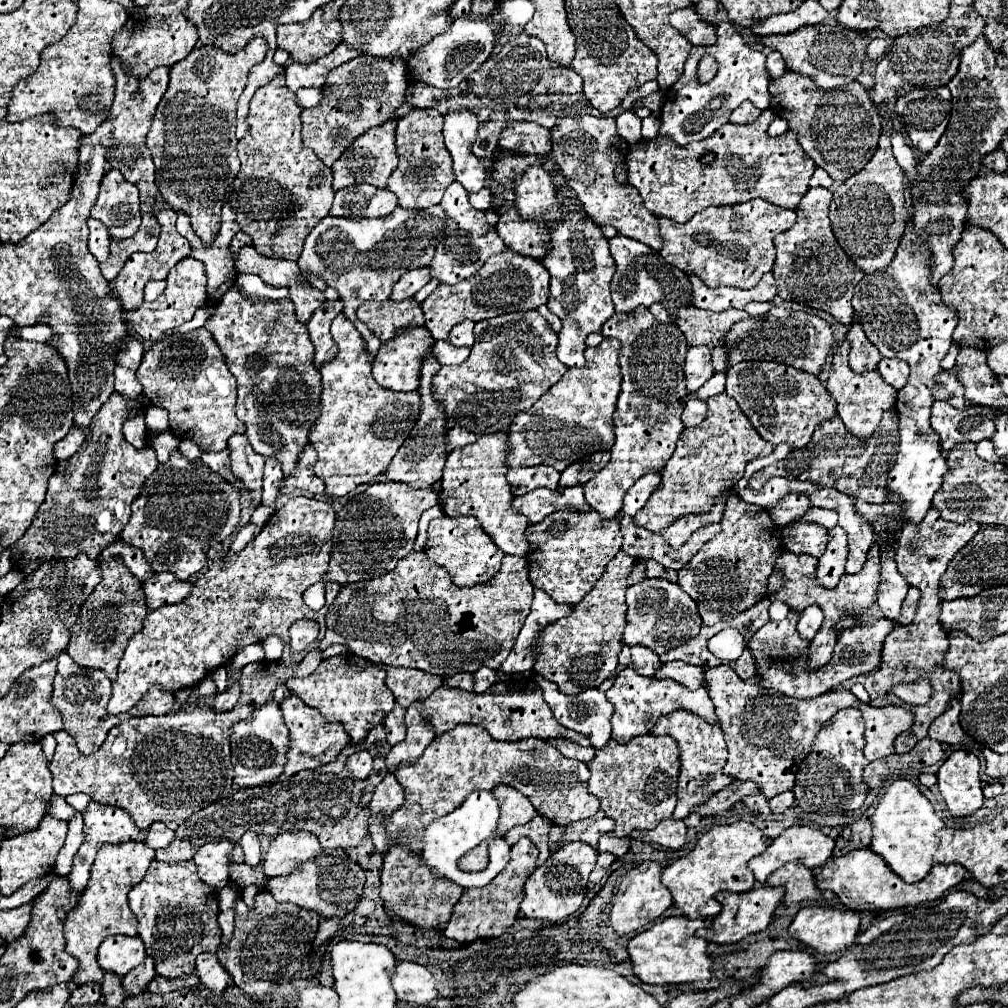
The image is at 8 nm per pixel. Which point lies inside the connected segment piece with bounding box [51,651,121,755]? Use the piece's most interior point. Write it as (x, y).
(81, 694)

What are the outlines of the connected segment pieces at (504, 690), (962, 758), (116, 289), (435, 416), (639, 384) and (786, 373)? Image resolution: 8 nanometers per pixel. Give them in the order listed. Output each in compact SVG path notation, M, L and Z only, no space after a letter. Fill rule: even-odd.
M531 677L501 681L495 687L487 689L485 693L473 693L473 691L469 693L469 691L461 691L455 687L441 685L439 689L435 689L435 693L431 693L425 699L423 717L427 717L431 721L433 731L437 735L453 729L459 723L473 723L473 725L485 727L489 731L489 735L497 741L521 741L527 737L541 737L541 739L565 737L565 739L573 739L575 743L579 743L583 747L591 745L585 735L581 735L577 731L563 729L555 721L553 711L543 701L541 689L537 687L537 683Z
M953 751L949 755L949 759L941 765L941 769L937 771L937 785L939 791L947 803L947 809L953 817L965 817L965 815L973 815L985 801L983 791L981 791L981 779L979 779L979 759L975 753L971 751Z
M165 209L165 211L159 211L157 213L157 221L161 225L161 235L159 235L159 243L155 247L153 253L135 253L129 257L129 261L125 263L125 267L121 269L121 273L117 275L117 279L113 279L109 283L109 289L111 289L111 297L119 301L121 307L125 309L137 309L137 305L143 301L143 287L149 279L165 279L167 273L171 271L171 267L175 263L179 263L181 259L189 257L191 255L191 245L185 237L181 237L175 229L175 219L177 219L177 213L173 209Z
M429 351L423 361L421 361L421 379L419 379L419 395L421 395L421 413L419 419L415 423L415 427L411 429L407 441L399 447L399 453L393 457L391 465L387 467L387 477L391 481L401 481L401 483L409 483L415 489L423 487L423 485L433 485L435 481L441 479L441 471L443 465L447 461L447 451L445 451L445 435L447 435L447 415L443 405L433 397L433 377L435 373L441 369L441 363L437 361L437 357L433 355L433 351Z
M647 307L631 313L615 313L601 329L603 337L621 341L621 393L615 413L615 445L611 461L605 469L595 473L585 485L585 499L601 519L609 521L621 511L625 491L645 473L661 471L671 457L675 443L683 431L681 401L687 395L683 385L683 361L687 341L677 325L657 323Z
M741 361L737 365L731 365L727 369L727 387L725 393L731 395L739 407L743 409L743 413L749 417L751 425L757 429L757 433L769 441L771 445L781 445L787 443L793 449L803 447L809 443L813 431L817 429L817 425L825 419L831 419L837 415L837 403L833 401L833 397L829 395L829 391L823 387L823 383L805 371L799 371L791 365L783 365L783 363L773 363L773 361Z

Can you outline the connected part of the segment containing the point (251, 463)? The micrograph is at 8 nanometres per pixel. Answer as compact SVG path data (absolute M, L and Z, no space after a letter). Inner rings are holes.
M231 435L229 437L229 459L231 459L231 471L235 473L237 479L245 483L249 491L255 493L255 505L259 505L261 489L263 489L263 467L265 467L265 457L255 453L253 447L249 445L245 435Z

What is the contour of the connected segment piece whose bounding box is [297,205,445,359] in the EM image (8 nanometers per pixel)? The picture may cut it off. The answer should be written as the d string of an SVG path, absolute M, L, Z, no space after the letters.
M439 205L407 211L397 209L395 213L383 219L345 219L327 215L305 239L303 253L297 259L301 271L313 273L323 279L329 287L339 291L343 299L343 313L355 325L365 341L367 355L375 359L379 351L377 337L357 319L355 309L365 299L389 299L391 287L399 281L399 277L411 267L423 267L431 263L437 239L445 229L445 213Z

